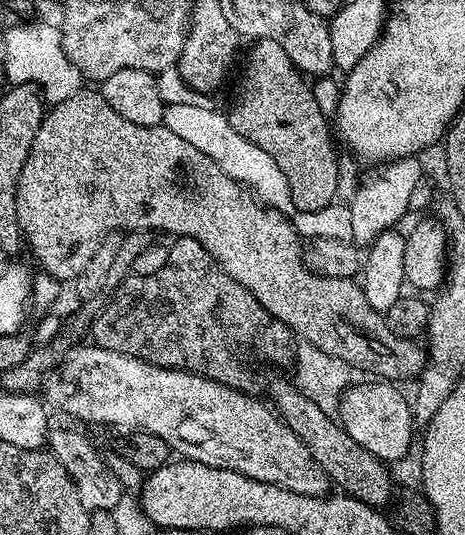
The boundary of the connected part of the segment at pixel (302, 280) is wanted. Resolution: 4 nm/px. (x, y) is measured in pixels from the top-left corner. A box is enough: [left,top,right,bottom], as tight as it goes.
[16,88,427,384]

